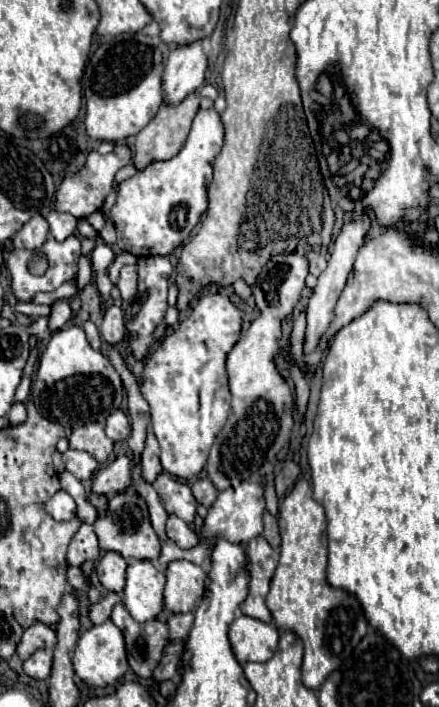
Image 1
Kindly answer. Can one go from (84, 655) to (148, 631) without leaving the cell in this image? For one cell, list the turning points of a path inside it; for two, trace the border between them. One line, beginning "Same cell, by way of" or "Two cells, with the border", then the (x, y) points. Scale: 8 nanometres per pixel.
Two cells, with the border (110, 619), (123, 633), (127, 660), (130, 666), (129, 672)

